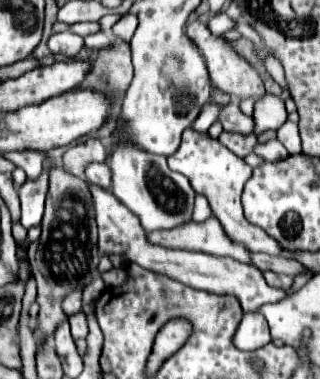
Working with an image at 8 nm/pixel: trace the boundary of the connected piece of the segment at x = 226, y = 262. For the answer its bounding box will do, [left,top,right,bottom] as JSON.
[88,183,286,311]

